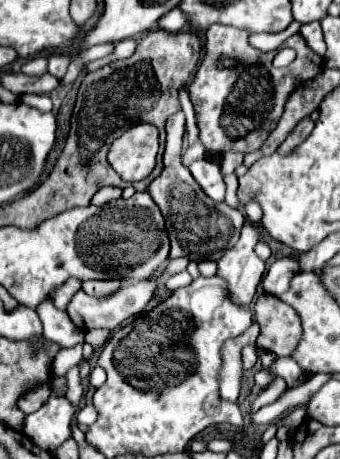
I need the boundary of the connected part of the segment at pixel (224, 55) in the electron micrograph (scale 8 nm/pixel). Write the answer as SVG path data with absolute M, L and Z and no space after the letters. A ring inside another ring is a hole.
M214 24L206 30L204 42L206 58L190 82L188 92L198 114L200 140L212 154L258 150L276 128L290 92L300 86L300 82L312 80L322 68L322 58L306 46L300 34L294 34L284 42L284 46L296 50L296 60L286 68L272 66L272 52L252 48L246 30ZM228 60L234 64L228 66Z

